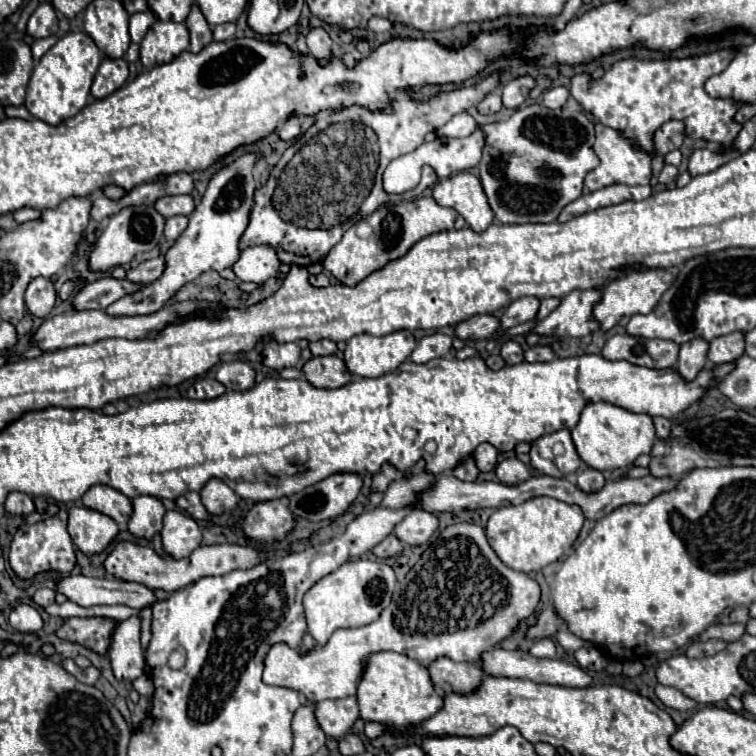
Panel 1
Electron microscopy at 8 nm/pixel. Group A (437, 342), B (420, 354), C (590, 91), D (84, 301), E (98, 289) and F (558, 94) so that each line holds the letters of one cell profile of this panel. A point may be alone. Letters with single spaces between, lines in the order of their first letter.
A B
C
D E
F

